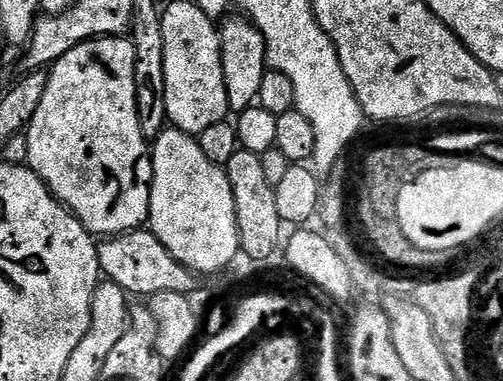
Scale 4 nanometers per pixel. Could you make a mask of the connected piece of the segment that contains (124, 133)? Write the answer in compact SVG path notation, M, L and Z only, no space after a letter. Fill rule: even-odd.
M101 36L98 40L87 40L84 44L74 46L58 62L51 65L47 73L46 90L42 94L42 102L38 102L38 110L34 118L26 125L28 142L28 164L35 172L46 174L46 183L52 189L57 200L68 209L72 215L83 222L89 232L100 238L118 236L123 232L133 232L148 220L148 211L152 205L152 166L153 157L148 157L149 141L145 140L138 124L138 106L135 98L135 47L131 39L124 36ZM76 176L88 176L89 184L83 184Z

